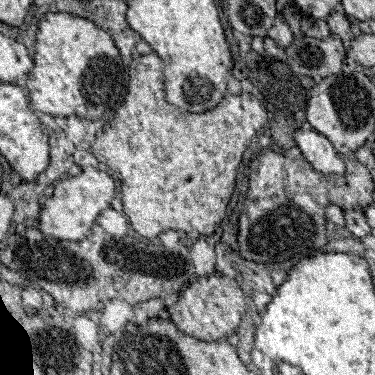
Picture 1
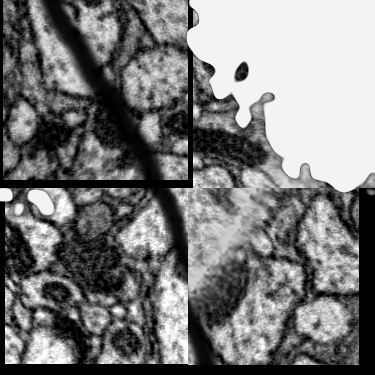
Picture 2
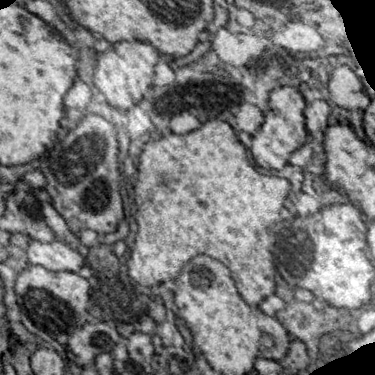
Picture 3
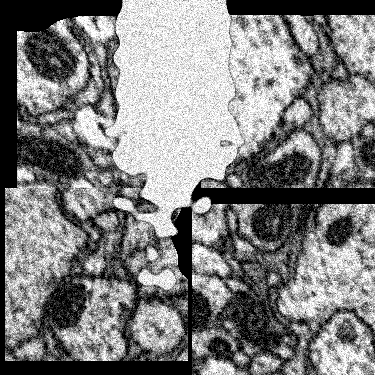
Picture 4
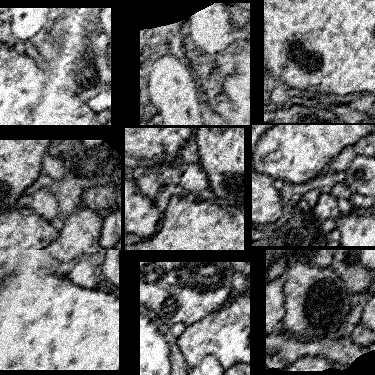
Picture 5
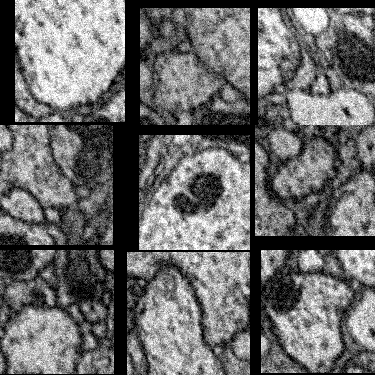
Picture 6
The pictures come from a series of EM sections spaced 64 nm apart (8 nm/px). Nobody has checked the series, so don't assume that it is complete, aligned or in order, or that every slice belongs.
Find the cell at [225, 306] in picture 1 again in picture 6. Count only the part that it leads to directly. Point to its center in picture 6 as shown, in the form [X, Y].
[184, 84]

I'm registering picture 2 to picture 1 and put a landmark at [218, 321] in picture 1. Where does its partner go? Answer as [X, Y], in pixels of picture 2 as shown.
[157, 61]

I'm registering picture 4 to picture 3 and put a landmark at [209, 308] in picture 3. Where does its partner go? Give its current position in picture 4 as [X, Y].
[344, 364]

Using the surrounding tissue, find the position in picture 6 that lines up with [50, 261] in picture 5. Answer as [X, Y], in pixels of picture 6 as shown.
[160, 51]

